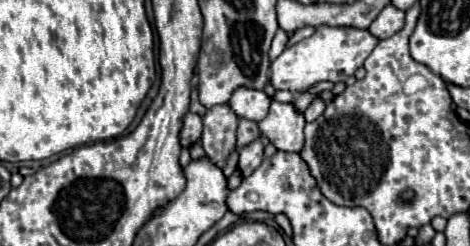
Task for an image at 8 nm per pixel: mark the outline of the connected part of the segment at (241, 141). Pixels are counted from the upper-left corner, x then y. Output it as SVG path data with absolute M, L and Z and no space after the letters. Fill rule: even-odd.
M241 119L239 121L239 129L237 129L237 147L243 149L245 145L253 143L255 139L259 139L259 129L257 129L257 123L255 121L245 121Z

